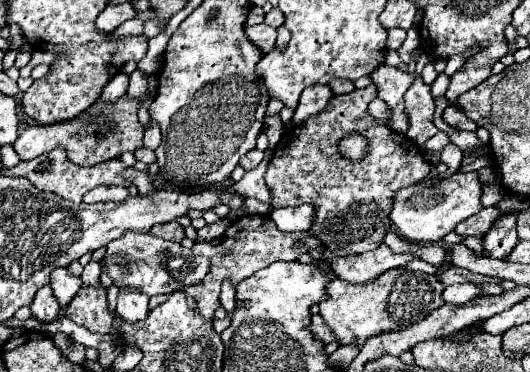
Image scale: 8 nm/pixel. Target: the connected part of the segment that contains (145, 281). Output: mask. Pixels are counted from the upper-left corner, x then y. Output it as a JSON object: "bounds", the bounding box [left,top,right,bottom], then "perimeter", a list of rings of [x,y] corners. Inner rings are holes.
{"bounds":[102,232,208,296],"perimeter":[[[124,232],[120,240],[112,240],[106,244],[106,254],[102,258],[108,276],[114,286],[124,290],[136,290],[146,296],[168,294],[178,290],[180,286],[200,282],[208,272],[208,260],[202,256],[194,256],[188,248],[178,242],[168,242],[152,236],[150,232]]]}

